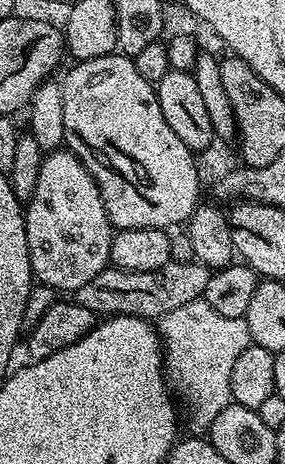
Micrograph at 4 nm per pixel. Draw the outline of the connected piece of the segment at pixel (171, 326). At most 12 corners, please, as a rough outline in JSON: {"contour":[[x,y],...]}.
{"contour":[[202,297],[156,320],[190,432],[232,402],[244,318]]}

